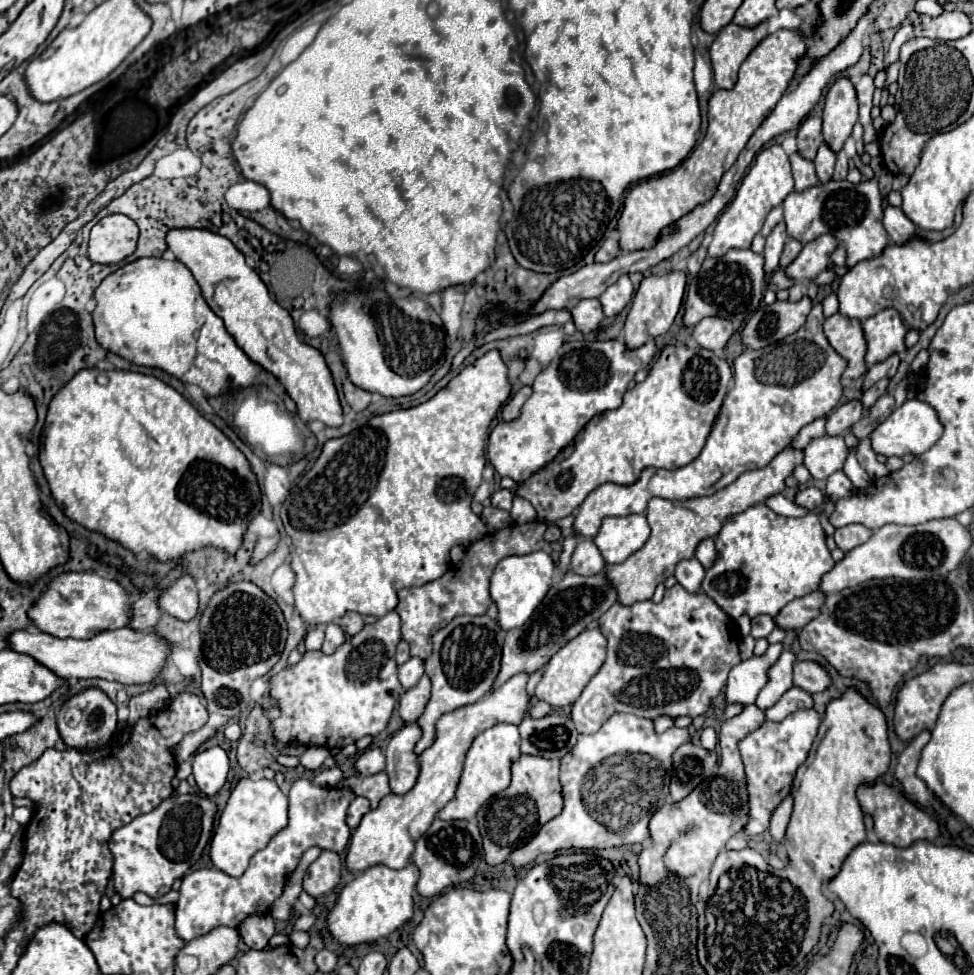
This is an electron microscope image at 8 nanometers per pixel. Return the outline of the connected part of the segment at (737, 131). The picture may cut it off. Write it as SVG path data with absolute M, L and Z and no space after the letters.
M780 29L764 37L750 51L740 67L738 81L730 91L718 89L712 93L708 109L708 135L702 139L702 143L696 145L694 151L674 171L644 179L638 185L630 187L618 219L620 247L624 251L652 247L664 227L678 221L682 215L690 213L696 205L708 201L714 195L722 175L736 163L752 133L772 113L772 109L792 83L796 59L802 57L804 51L806 45L796 31Z

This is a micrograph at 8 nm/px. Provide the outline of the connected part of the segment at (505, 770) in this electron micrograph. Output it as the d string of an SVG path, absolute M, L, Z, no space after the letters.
M498 723L486 731L482 731L470 745L462 777L456 789L454 799L438 811L438 819L454 821L454 819L474 819L478 809L496 793L504 791L510 785L510 763L520 757L520 735L518 727L510 723Z

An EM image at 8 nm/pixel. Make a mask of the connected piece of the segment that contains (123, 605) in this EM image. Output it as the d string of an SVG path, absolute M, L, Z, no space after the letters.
M90 571L62 573L48 583L44 595L40 595L40 599L32 605L32 611L28 611L28 619L32 619L40 631L58 639L90 639L100 631L120 629L130 623L128 593L116 581Z

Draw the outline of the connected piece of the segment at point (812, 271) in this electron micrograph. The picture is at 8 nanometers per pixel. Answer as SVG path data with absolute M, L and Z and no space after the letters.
M820 235L806 243L800 255L784 269L792 281L810 281L830 263L830 255L836 249L838 241L832 235Z

